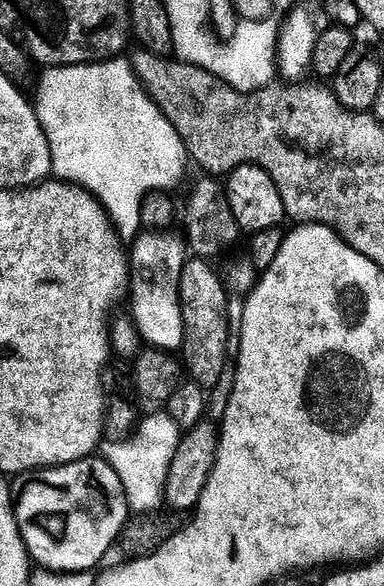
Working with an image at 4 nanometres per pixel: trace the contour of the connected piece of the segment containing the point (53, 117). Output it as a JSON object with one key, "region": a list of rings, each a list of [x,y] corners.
{"region":[[[122,57],[87,66],[44,69],[35,114],[51,145],[56,179],[83,187],[98,198],[120,239],[131,244],[144,229],[144,205],[156,192],[170,191],[189,167],[187,145],[147,95],[130,61]]]}

